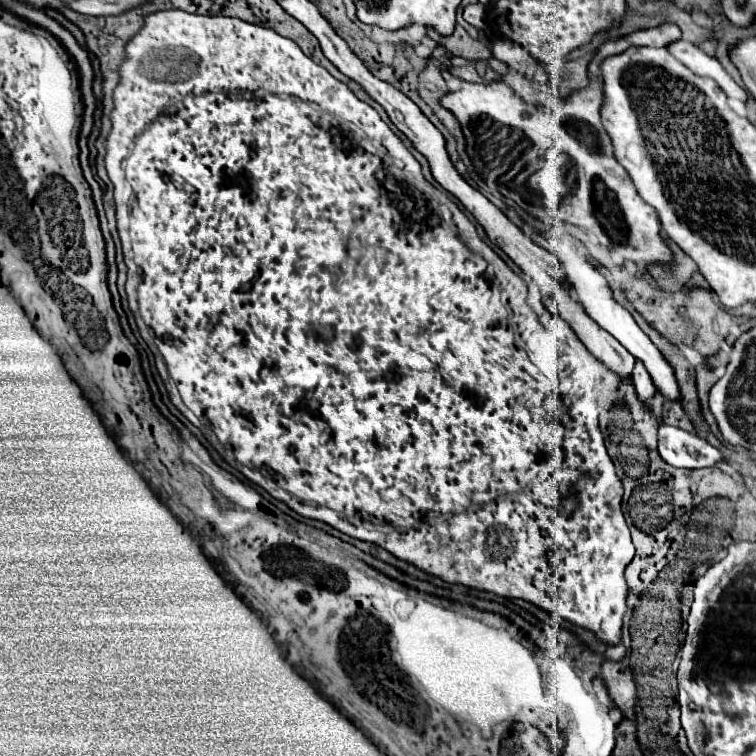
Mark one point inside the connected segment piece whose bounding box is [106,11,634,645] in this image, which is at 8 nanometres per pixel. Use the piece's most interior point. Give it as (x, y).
(330, 337)

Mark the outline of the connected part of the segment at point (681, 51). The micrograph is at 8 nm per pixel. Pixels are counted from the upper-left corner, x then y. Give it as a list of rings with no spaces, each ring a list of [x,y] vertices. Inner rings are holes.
[[[674,41],[670,45],[666,45],[666,49],[686,67],[690,67],[690,71],[694,71],[700,77],[710,77],[714,79],[720,89],[728,95],[728,97],[736,97],[740,101],[746,101],[746,91],[742,87],[738,87],[732,77],[726,73],[726,69],[718,63],[716,57],[706,55],[698,45],[690,43],[690,41]]]

